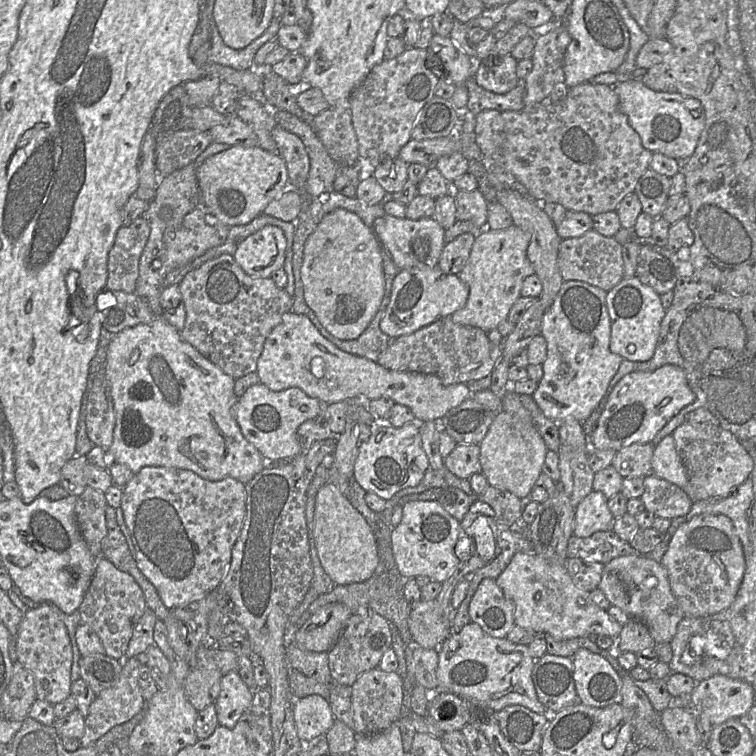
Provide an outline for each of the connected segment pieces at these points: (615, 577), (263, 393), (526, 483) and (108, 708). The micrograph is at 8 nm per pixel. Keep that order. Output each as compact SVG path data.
M645 555L617 557L606 563L598 588L611 605L622 609L630 618L644 623L655 643L670 643L679 622L685 617L672 592L666 569Z
M259 382L249 387L238 399L234 415L243 436L266 460L285 460L300 453L297 429L307 420L321 415L321 402L297 387L272 391Z
M501 411L495 415L479 446L481 472L489 485L509 491L518 498L528 496L542 473L548 450L533 422L525 422L518 415Z
M142 656L130 658L123 666L118 682L114 686L101 691L95 696L95 699L90 705L88 715L85 718L84 734L79 739L80 746L87 747L91 745L113 727L129 721L142 710L145 699L138 683L138 673L142 663Z

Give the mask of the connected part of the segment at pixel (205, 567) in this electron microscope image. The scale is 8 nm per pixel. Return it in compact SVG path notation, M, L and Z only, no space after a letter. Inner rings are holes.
M148 466L135 473L123 488L120 507L134 543L138 568L153 584L163 604L175 609L205 597L223 580L245 519L246 489L234 478L210 481L191 470Z

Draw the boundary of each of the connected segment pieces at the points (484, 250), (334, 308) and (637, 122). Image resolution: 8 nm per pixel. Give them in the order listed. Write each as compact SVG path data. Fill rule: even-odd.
M514 224L503 230L485 228L476 234L469 259L458 274L469 287L469 295L464 307L451 316L453 322L488 333L507 319L511 307L520 297L524 279L535 273L527 257L530 239L528 232Z
M343 208L327 213L307 238L301 268L304 299L323 327L341 340L358 338L376 315L385 291L382 246L374 234L355 213Z
M621 79L613 88L619 98L620 110L627 116L630 126L638 133L647 150L673 159L689 159L696 149L705 124L705 111L699 100L679 93L651 90L641 79Z

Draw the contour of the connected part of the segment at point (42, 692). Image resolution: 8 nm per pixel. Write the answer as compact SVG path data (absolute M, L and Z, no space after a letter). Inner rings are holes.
M41 603L23 614L18 626L17 661L29 670L35 682L37 698L52 705L71 695L71 667L73 651L64 622L55 611L56 606Z

